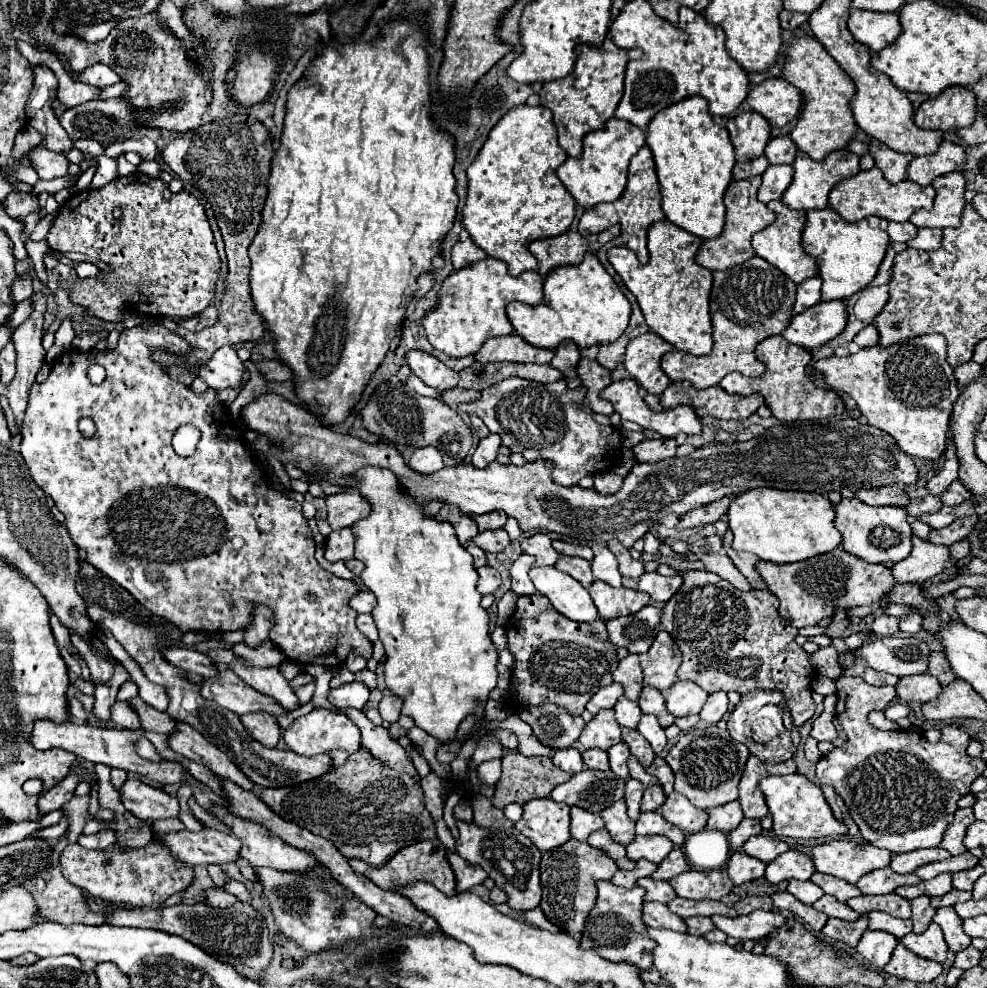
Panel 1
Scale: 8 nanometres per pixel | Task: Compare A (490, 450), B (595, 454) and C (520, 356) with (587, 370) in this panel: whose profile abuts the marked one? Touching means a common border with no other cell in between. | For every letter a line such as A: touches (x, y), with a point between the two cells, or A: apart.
A: apart
B: touches (585, 399)
C: apart

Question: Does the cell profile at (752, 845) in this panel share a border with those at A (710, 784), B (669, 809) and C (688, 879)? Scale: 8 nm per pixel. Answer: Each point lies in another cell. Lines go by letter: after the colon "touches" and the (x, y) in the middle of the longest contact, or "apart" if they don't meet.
A: apart
B: apart
C: apart

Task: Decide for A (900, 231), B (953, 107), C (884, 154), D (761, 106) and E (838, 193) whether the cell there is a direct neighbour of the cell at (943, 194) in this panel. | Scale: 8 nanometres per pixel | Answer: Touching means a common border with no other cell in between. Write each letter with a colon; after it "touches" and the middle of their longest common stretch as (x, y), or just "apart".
A: touches (913, 224)
B: apart
C: apart
D: apart
E: touches (925, 208)

